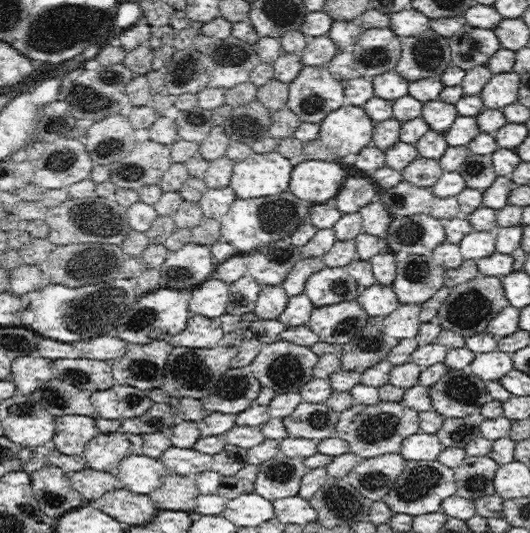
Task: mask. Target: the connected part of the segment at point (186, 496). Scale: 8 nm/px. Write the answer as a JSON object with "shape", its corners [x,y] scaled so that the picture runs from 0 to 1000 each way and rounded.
{"shape":[[[315,889],[308,910],[277,931],[289,947],[302,957],[351,959],[370,955],[375,929],[370,891]]]}

